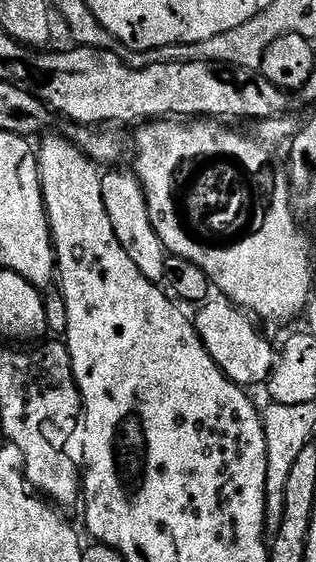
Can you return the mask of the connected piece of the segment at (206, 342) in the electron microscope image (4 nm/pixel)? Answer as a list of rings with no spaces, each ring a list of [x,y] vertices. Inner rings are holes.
[[[228,299],[213,300],[206,300],[195,316],[197,334],[203,347],[207,347],[211,359],[215,359],[215,363],[235,384],[242,387],[264,386],[277,364],[278,350],[275,345],[273,349],[272,343],[257,330],[258,322],[246,310]]]

